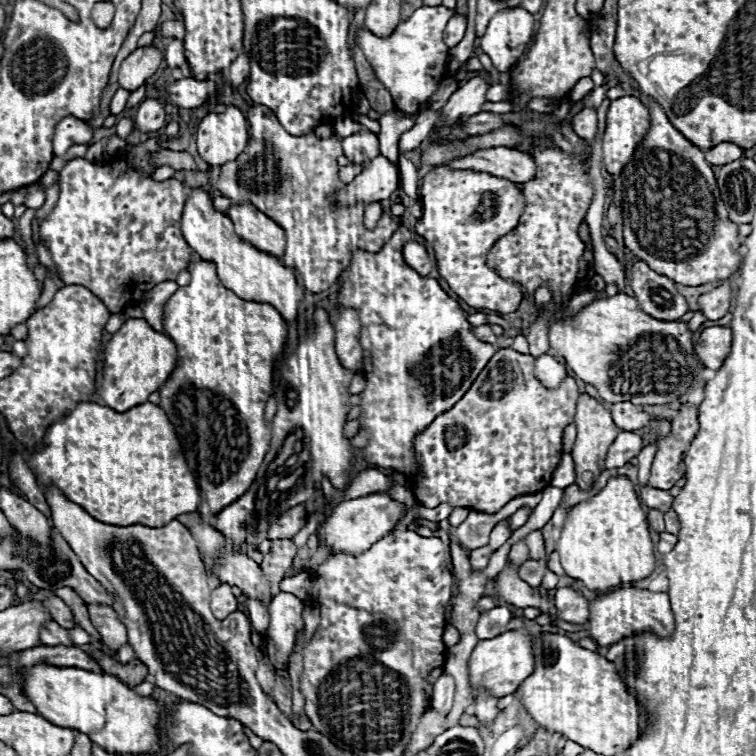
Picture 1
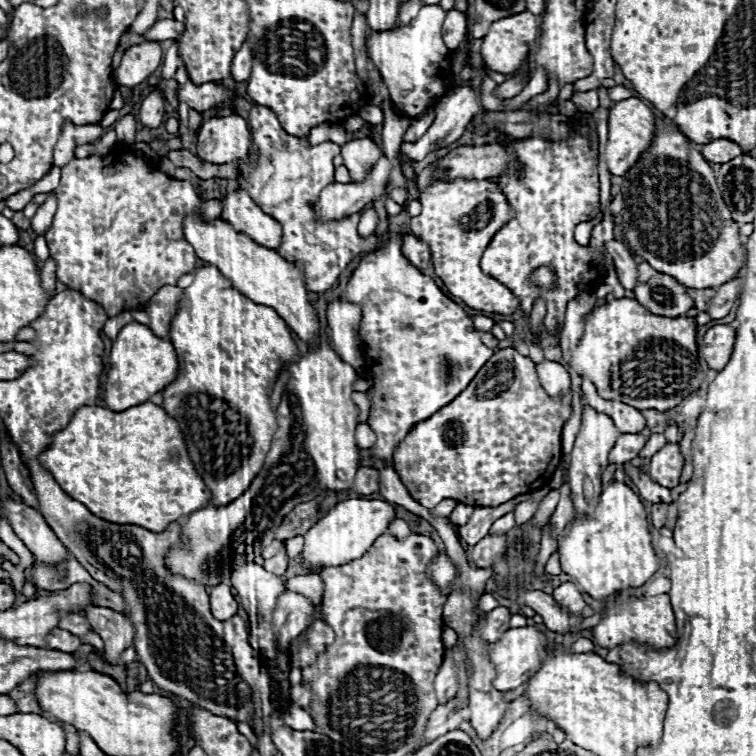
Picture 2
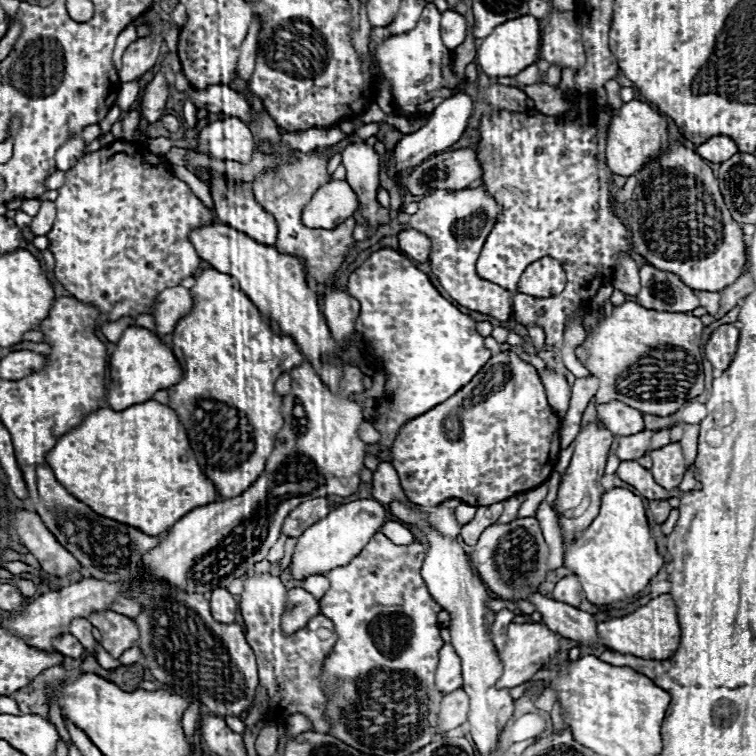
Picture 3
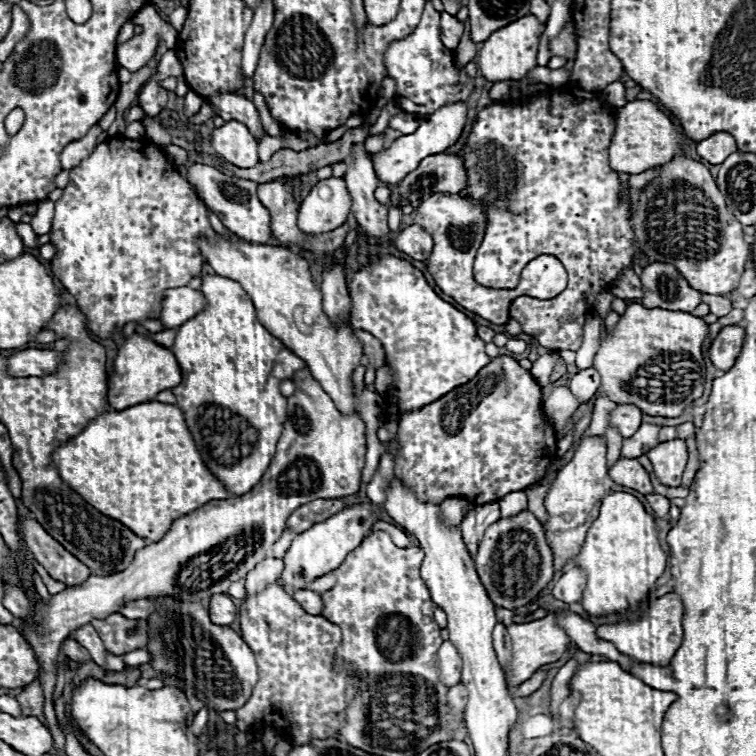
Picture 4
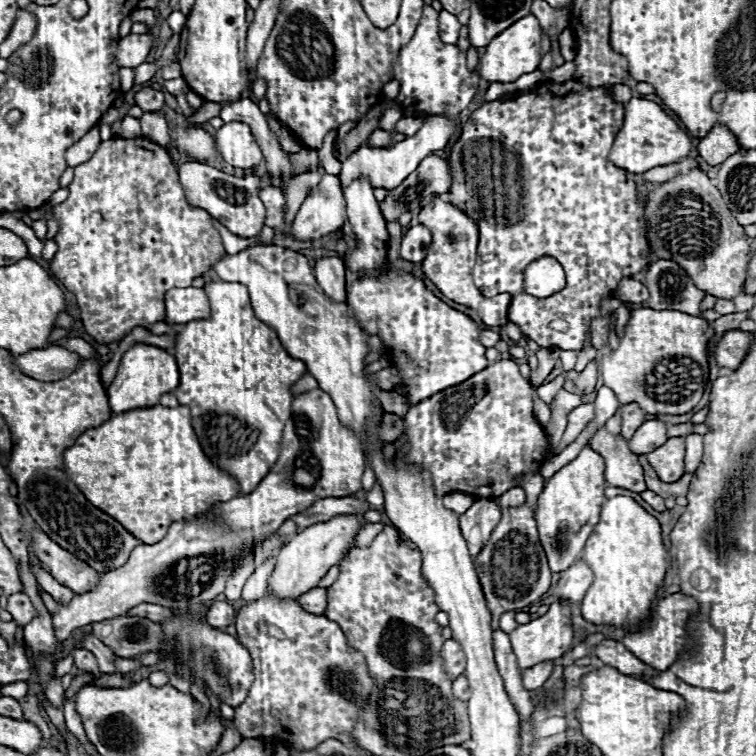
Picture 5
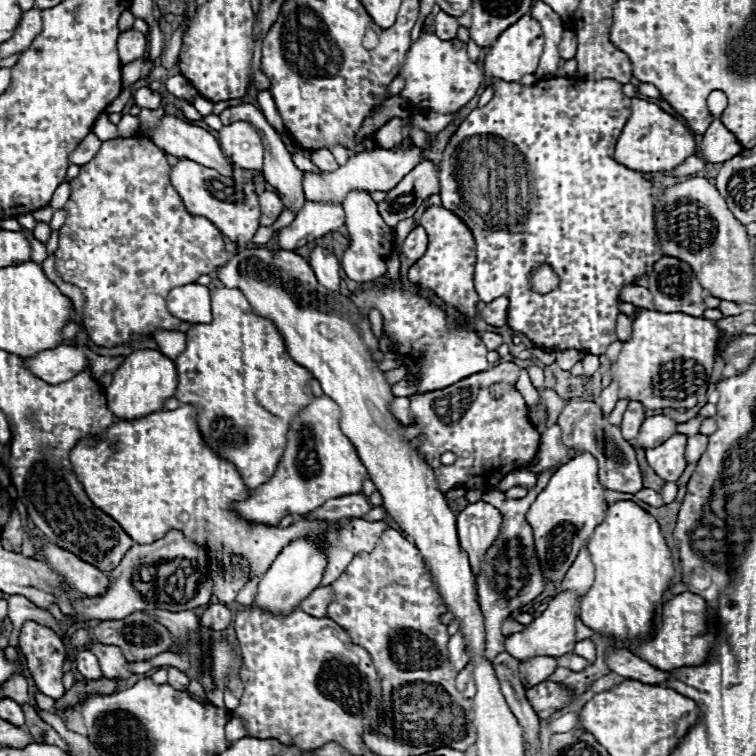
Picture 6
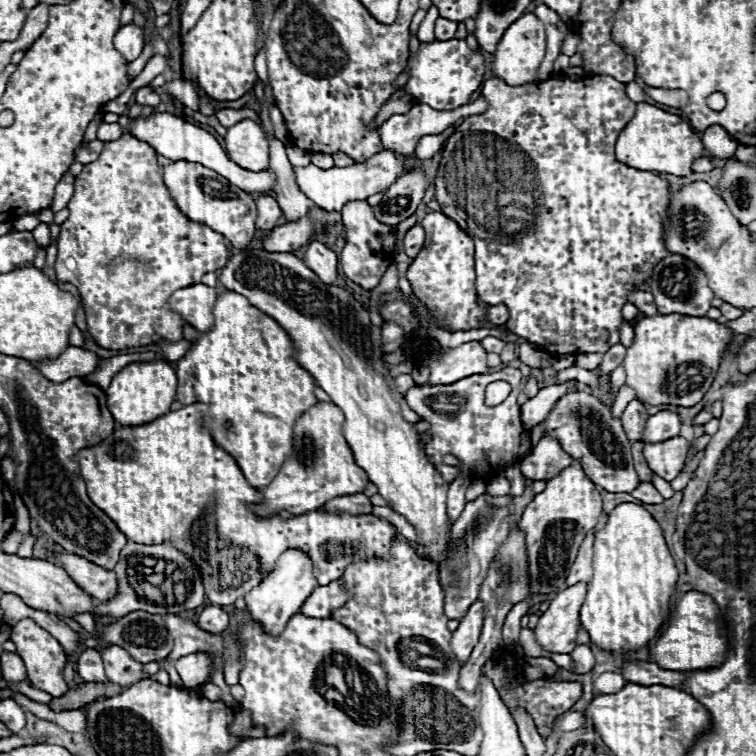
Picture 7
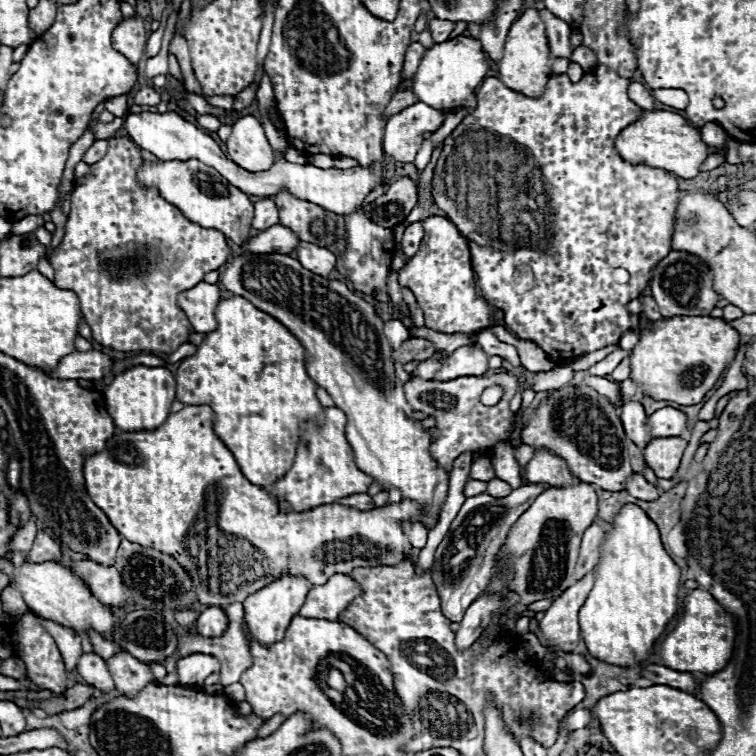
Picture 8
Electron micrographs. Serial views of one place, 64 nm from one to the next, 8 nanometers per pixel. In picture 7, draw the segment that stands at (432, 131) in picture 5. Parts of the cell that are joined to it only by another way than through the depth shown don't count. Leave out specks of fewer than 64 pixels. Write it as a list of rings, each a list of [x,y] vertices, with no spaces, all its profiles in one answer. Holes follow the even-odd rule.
[[[382,150],[378,154],[374,154],[372,158],[364,160],[364,162],[354,162],[350,166],[344,168],[330,168],[330,170],[320,170],[316,166],[306,166],[306,168],[294,168],[296,172],[296,182],[300,186],[300,190],[306,194],[306,198],[310,198],[318,208],[324,210],[342,210],[346,202],[350,202],[352,198],[368,198],[372,194],[378,194],[386,188],[390,188],[398,176],[404,172],[406,164],[410,158],[404,156],[396,156],[392,150]]]

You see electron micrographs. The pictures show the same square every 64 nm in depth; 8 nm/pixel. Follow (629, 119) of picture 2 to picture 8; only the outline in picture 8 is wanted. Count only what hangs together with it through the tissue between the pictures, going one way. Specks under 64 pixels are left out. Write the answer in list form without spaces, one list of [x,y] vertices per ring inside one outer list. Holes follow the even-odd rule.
[[[644,110],[634,124],[626,126],[618,134],[616,150],[630,164],[646,164],[650,168],[660,168],[678,178],[694,178],[698,174],[698,166],[710,154],[708,146],[704,146],[700,138],[698,128],[694,128],[680,114],[664,110]]]

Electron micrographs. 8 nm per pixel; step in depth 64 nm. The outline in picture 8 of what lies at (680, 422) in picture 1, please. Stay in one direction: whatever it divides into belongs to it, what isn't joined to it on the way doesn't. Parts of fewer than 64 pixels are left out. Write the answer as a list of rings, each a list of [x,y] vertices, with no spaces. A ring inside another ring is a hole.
[[[680,436],[654,438],[644,448],[644,458],[646,458],[648,466],[656,472],[658,478],[670,480],[680,466],[680,460],[682,460],[686,446],[688,446],[688,442]]]

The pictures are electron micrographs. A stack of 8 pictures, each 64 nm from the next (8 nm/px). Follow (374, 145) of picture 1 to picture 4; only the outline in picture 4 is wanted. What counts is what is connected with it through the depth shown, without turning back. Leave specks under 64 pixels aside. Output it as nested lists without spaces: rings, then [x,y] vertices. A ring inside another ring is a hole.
[[[354,144],[350,148],[346,170],[346,186],[352,196],[352,214],[358,220],[358,228],[366,236],[382,238],[388,234],[388,208],[374,198],[374,190],[378,188],[378,176],[374,170],[374,162],[362,144]]]

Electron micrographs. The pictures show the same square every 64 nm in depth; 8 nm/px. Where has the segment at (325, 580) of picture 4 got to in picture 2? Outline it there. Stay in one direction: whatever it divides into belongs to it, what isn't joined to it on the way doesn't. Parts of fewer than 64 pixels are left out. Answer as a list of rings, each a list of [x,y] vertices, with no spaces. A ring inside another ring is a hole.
[[[317,573],[298,575],[284,582],[284,589],[291,590],[309,598],[315,605],[322,600],[324,584]]]

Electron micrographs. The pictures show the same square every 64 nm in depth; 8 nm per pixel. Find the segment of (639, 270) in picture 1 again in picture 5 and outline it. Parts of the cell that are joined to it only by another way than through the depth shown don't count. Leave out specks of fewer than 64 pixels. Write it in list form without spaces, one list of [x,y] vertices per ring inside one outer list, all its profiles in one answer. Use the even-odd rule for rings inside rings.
[[[654,262],[644,274],[644,284],[650,290],[646,306],[652,306],[654,310],[684,310],[686,314],[700,314],[698,308],[706,294],[692,284],[688,274],[684,274],[676,262]]]

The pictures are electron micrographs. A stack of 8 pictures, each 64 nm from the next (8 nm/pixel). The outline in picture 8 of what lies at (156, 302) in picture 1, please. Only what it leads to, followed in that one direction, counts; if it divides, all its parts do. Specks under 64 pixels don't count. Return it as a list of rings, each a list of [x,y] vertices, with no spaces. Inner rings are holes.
[[[200,282],[190,290],[178,294],[178,308],[188,316],[192,328],[196,332],[208,334],[216,330],[214,310],[220,302],[220,288],[216,284]]]

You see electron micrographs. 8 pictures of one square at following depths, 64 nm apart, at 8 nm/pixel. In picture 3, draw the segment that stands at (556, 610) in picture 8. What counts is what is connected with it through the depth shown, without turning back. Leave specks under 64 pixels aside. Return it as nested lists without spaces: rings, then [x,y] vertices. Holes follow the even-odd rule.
[[[542,622],[540,624],[510,624],[508,638],[504,644],[504,650],[498,652],[498,658],[502,662],[502,678],[498,680],[498,688],[514,688],[524,682],[528,682],[538,670],[542,670],[560,650],[562,636],[548,630]]]

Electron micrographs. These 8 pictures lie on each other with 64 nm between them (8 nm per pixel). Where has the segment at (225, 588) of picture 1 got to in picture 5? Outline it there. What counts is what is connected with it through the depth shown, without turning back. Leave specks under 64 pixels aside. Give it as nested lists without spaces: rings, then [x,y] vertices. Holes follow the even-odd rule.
[[[214,600],[210,610],[206,612],[206,620],[210,626],[216,626],[222,630],[236,620],[236,610],[226,600]]]

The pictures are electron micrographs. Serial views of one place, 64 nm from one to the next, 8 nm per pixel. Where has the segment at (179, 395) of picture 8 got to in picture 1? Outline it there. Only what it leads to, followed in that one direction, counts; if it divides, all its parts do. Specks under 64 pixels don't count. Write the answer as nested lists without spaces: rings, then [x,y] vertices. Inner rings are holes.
[[[196,260],[190,264],[190,282],[180,286],[166,302],[164,332],[178,346],[178,362],[160,388],[162,408],[174,424],[188,468],[204,492],[210,512],[218,514],[250,488],[262,458],[268,452],[270,426],[264,422],[264,408],[272,390],[274,362],[286,348],[288,326],[272,304],[242,300],[220,284],[212,262]]]

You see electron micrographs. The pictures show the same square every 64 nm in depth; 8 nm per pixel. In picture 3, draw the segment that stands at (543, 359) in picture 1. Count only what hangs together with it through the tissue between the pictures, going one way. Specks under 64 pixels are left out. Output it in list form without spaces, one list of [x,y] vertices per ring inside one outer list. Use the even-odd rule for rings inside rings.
[[[546,366],[540,372],[540,378],[542,378],[542,384],[546,388],[546,396],[548,396],[550,406],[560,416],[564,416],[566,410],[568,410],[568,402],[570,402],[570,384],[568,384],[566,376],[560,374],[560,372],[556,372],[554,368]]]

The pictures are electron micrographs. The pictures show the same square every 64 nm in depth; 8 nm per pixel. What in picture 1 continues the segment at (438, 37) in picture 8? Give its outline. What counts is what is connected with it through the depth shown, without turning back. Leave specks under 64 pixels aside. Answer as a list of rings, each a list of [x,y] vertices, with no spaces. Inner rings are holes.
[[[456,14],[456,16],[448,22],[448,26],[446,26],[444,42],[446,42],[450,48],[454,48],[454,46],[464,38],[464,32],[466,32],[466,18],[460,16],[460,14]]]

